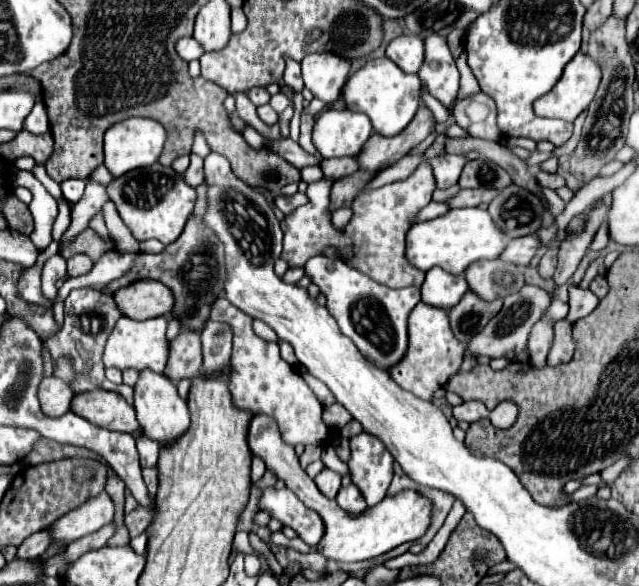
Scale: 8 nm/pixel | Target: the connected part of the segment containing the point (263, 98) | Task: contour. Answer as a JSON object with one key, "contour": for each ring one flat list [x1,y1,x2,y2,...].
{"contour":[[263,87,249,89,249,91,247,91,247,97,249,97,249,99,251,99,251,103,253,103,253,105,257,105,257,107,259,107,259,105,265,105,265,103,271,99,271,97,269,97,269,93,267,93]]}

